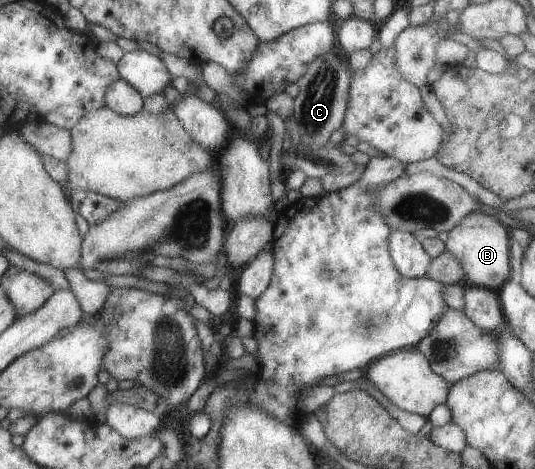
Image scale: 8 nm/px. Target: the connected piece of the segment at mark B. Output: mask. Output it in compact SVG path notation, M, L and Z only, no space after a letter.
M473 211L465 215L448 233L444 250L449 251L459 261L465 277L473 285L497 293L510 279L511 274L509 254L513 240L509 228L503 226L493 216Z

